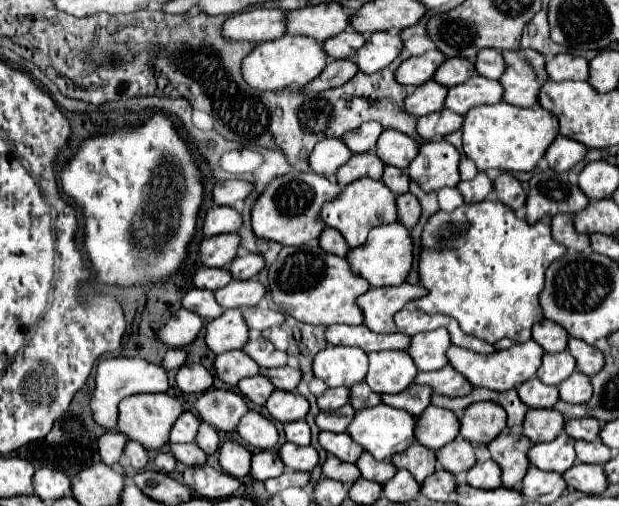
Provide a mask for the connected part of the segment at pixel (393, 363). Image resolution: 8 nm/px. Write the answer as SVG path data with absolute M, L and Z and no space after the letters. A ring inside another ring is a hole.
M406 350L372 352L368 358L370 370L366 374L366 382L378 394L402 392L414 382L414 376L418 374L416 364Z

